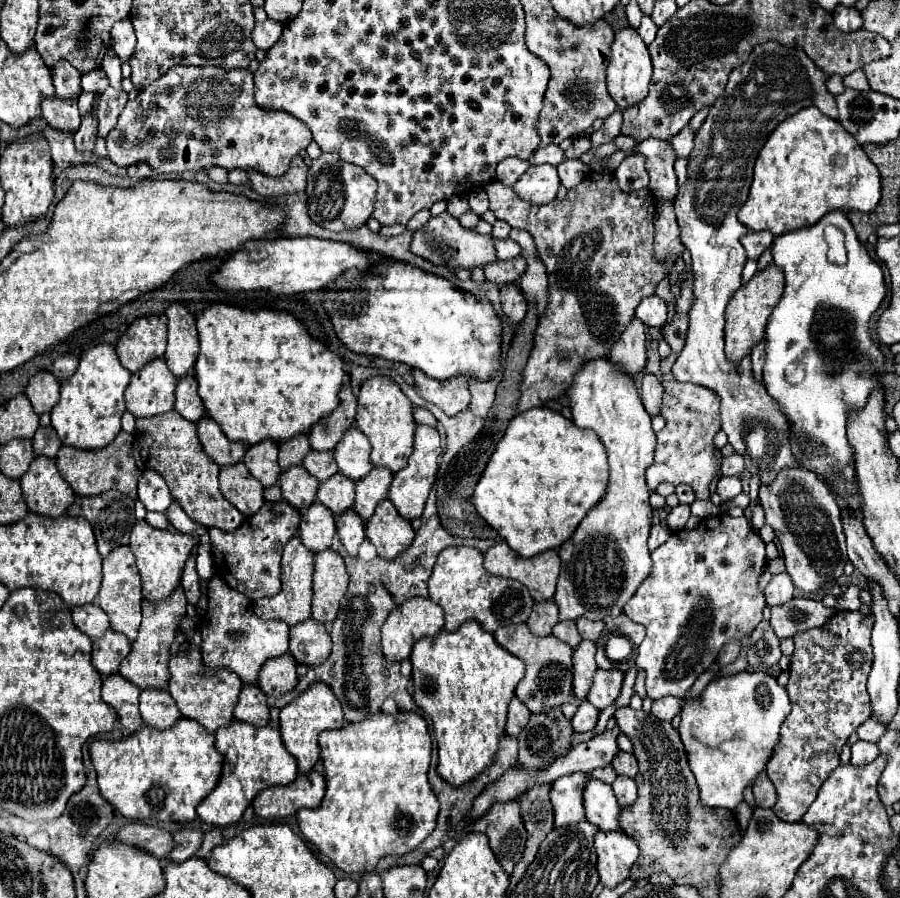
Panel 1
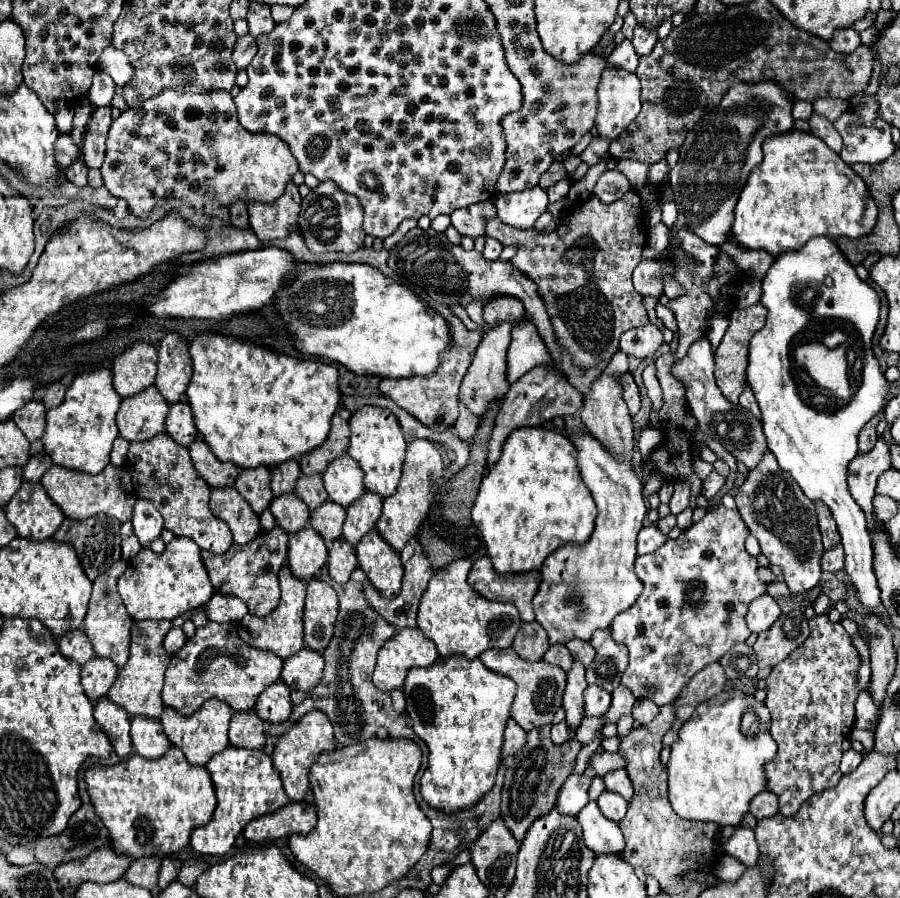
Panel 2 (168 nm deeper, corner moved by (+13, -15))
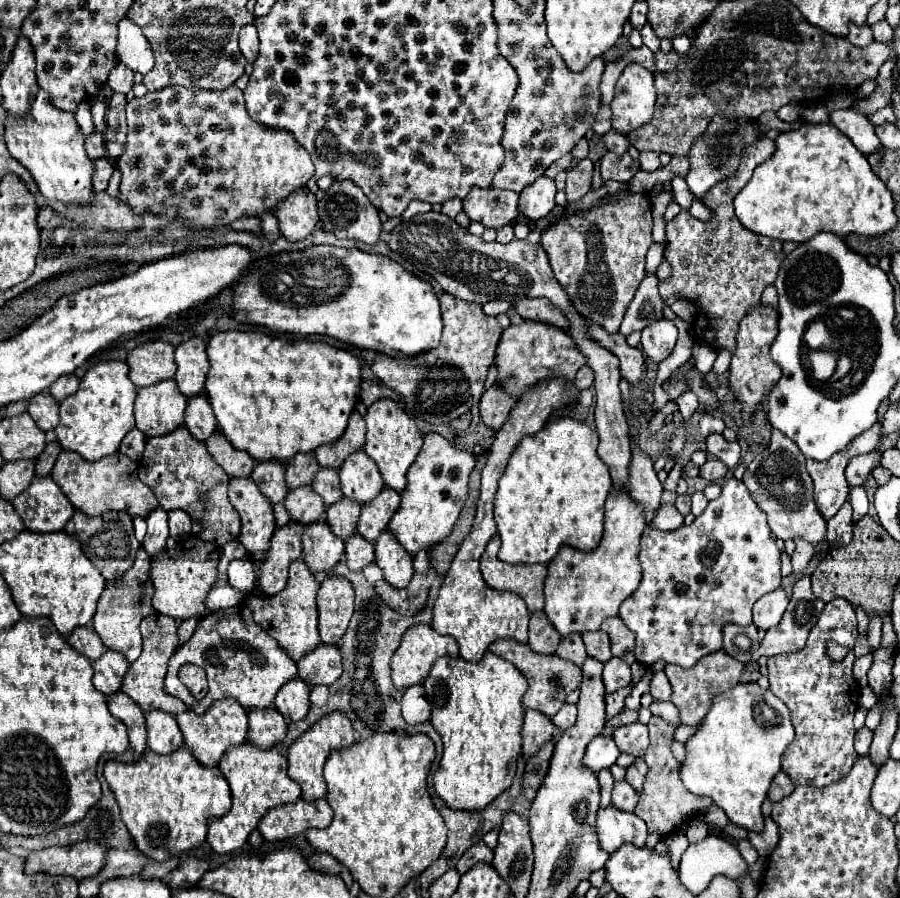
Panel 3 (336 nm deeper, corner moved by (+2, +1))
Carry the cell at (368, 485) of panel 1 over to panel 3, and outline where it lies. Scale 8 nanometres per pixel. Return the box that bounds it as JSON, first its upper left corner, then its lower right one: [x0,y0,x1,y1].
[358,488,400,542]

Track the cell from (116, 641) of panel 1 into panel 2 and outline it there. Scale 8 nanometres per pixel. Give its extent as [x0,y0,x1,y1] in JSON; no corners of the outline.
[81,656,119,702]

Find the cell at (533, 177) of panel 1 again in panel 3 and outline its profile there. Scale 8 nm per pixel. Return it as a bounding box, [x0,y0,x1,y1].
[518,176,558,220]

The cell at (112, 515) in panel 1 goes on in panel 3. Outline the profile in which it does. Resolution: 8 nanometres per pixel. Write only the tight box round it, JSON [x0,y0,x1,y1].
[70,510,140,582]

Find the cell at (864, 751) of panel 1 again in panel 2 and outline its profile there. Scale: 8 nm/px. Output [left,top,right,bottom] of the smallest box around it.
[841,748,863,774]

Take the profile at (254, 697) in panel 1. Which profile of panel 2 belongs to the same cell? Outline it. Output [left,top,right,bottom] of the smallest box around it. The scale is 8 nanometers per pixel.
[229,712,263,748]

